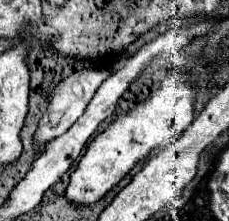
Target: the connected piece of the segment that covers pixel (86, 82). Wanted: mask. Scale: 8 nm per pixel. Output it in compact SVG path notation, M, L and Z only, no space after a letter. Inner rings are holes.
M83 69L83 71L75 71L71 77L67 77L65 81L57 83L51 91L51 101L49 101L49 109L43 113L41 121L39 121L39 129L35 135L35 143L39 145L39 149L45 147L47 141L63 135L85 111L87 103L91 101L91 97L95 95L97 87L111 75L111 71L99 71L99 69Z

